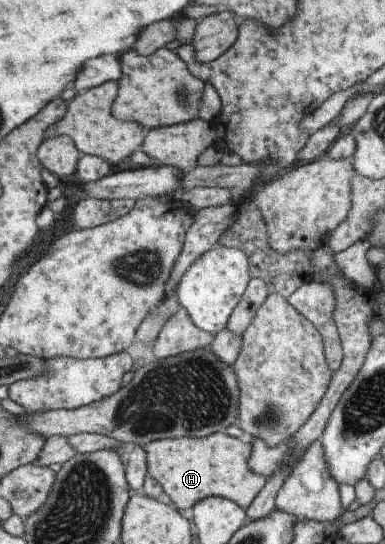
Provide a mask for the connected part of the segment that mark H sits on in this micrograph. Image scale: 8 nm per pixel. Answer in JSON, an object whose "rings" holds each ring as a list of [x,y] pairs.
{"rings":[[[215,432],[202,438],[165,438],[143,447],[147,476],[154,479],[178,511],[188,512],[202,499],[217,496],[236,503],[244,511],[263,489],[265,478],[248,468],[251,443]]]}

